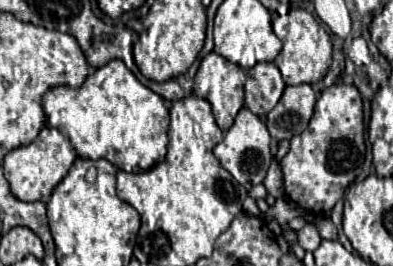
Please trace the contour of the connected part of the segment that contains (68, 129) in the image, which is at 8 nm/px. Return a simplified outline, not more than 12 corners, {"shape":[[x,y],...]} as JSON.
{"shape":[[120,59],[46,91],[78,157],[166,157],[168,107]]}

